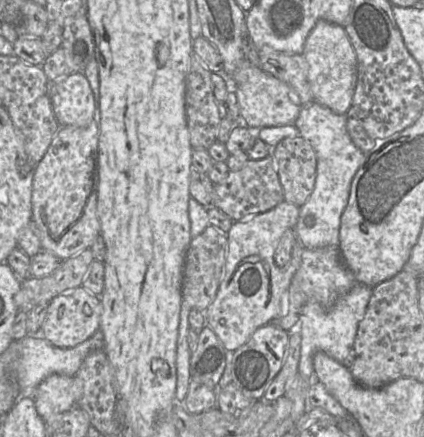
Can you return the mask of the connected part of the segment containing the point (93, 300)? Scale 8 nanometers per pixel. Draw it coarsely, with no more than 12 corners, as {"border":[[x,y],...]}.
{"border":[[81,286],[48,303],[40,327],[56,347],[100,329],[99,296]]}

